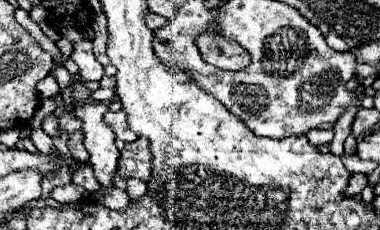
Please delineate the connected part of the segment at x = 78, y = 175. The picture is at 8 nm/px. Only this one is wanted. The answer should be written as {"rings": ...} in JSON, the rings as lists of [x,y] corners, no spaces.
{"rings":[[[81,164],[75,172],[73,172],[73,184],[83,186],[87,192],[97,192],[101,190],[101,184],[97,182],[97,178],[93,178],[93,168],[89,164]]]}

